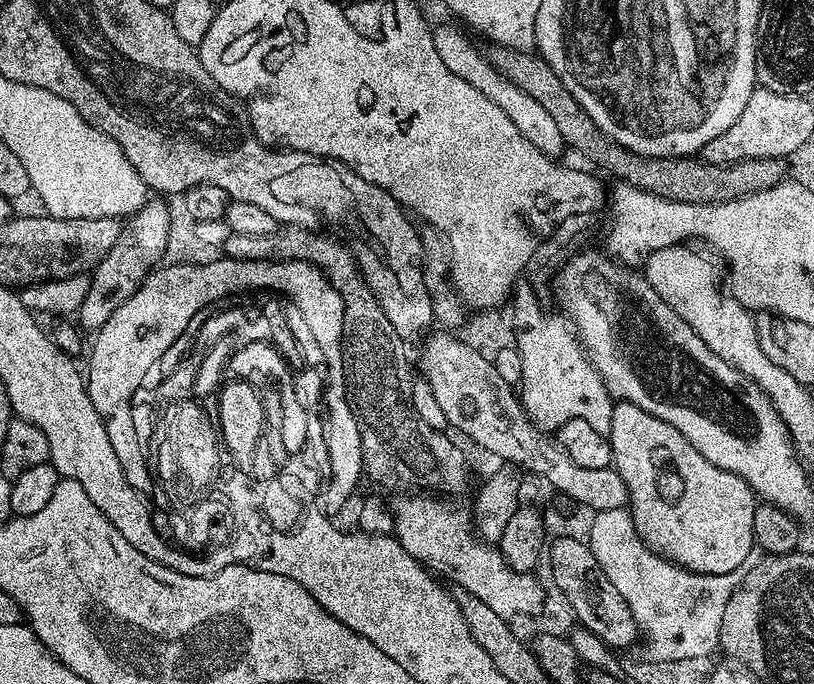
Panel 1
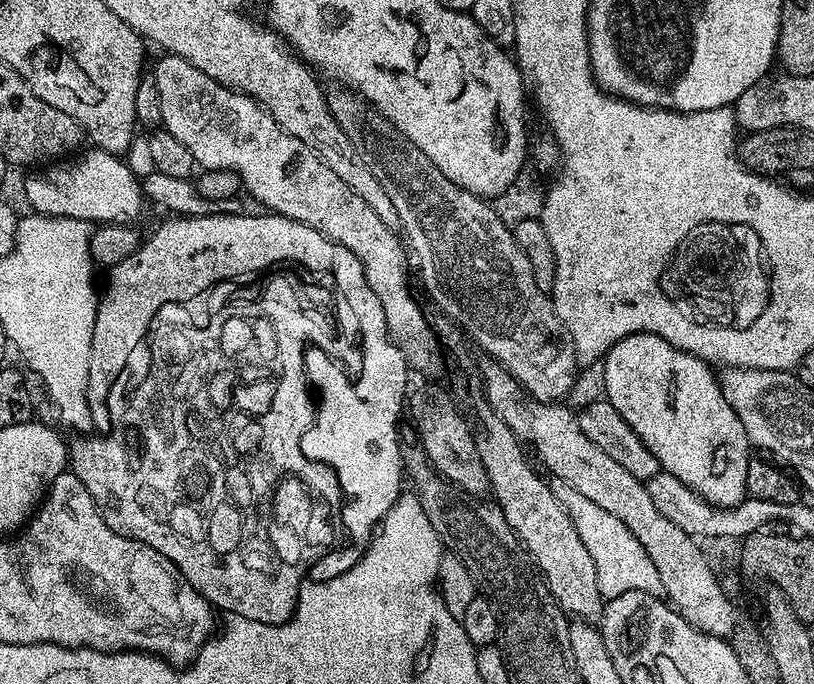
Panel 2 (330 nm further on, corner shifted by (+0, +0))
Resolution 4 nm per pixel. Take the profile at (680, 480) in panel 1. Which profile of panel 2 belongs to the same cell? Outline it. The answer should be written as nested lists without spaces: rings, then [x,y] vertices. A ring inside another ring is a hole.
[[[639,332],[622,338],[602,361],[604,367],[603,395],[626,418],[626,423],[646,442],[646,450],[658,458],[663,471],[674,474],[678,482],[690,486],[703,500],[717,508],[735,508],[748,496],[746,466],[750,459],[748,435],[738,422],[738,414],[726,402],[717,373],[707,360],[670,346],[654,334]]]

